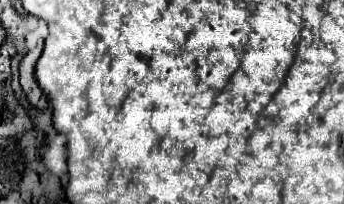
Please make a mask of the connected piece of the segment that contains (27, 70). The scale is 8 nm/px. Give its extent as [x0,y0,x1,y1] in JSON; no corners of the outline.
[19,43,47,111]

